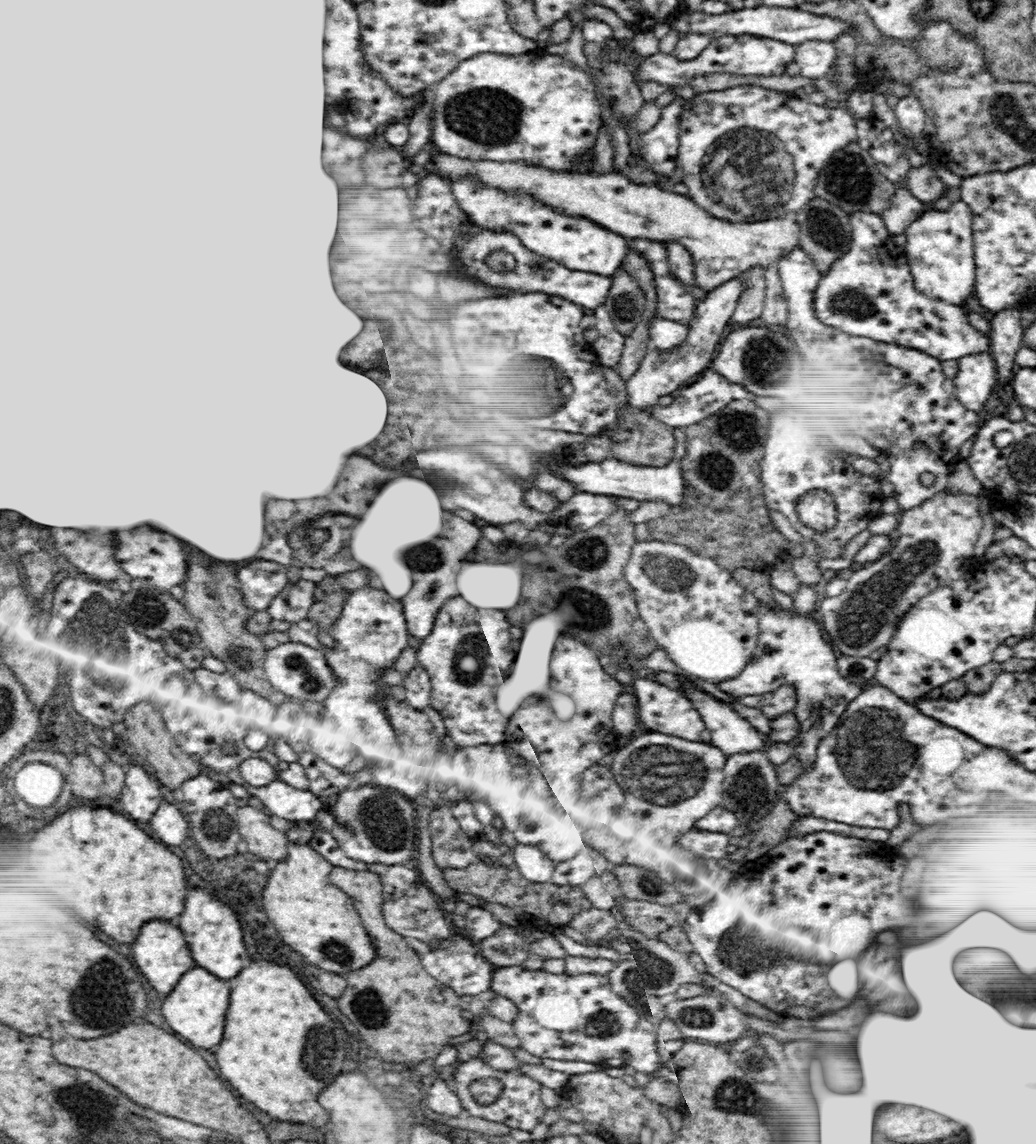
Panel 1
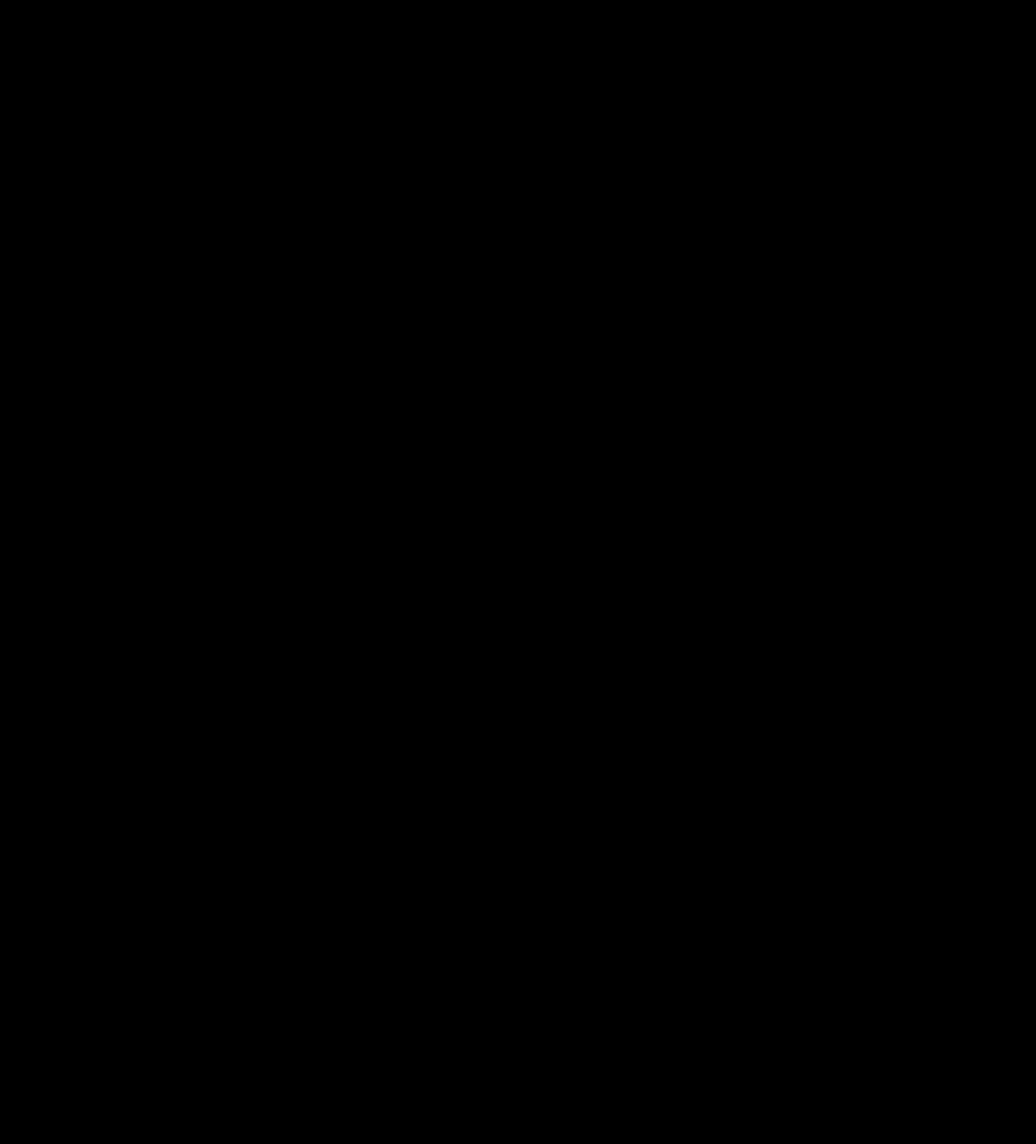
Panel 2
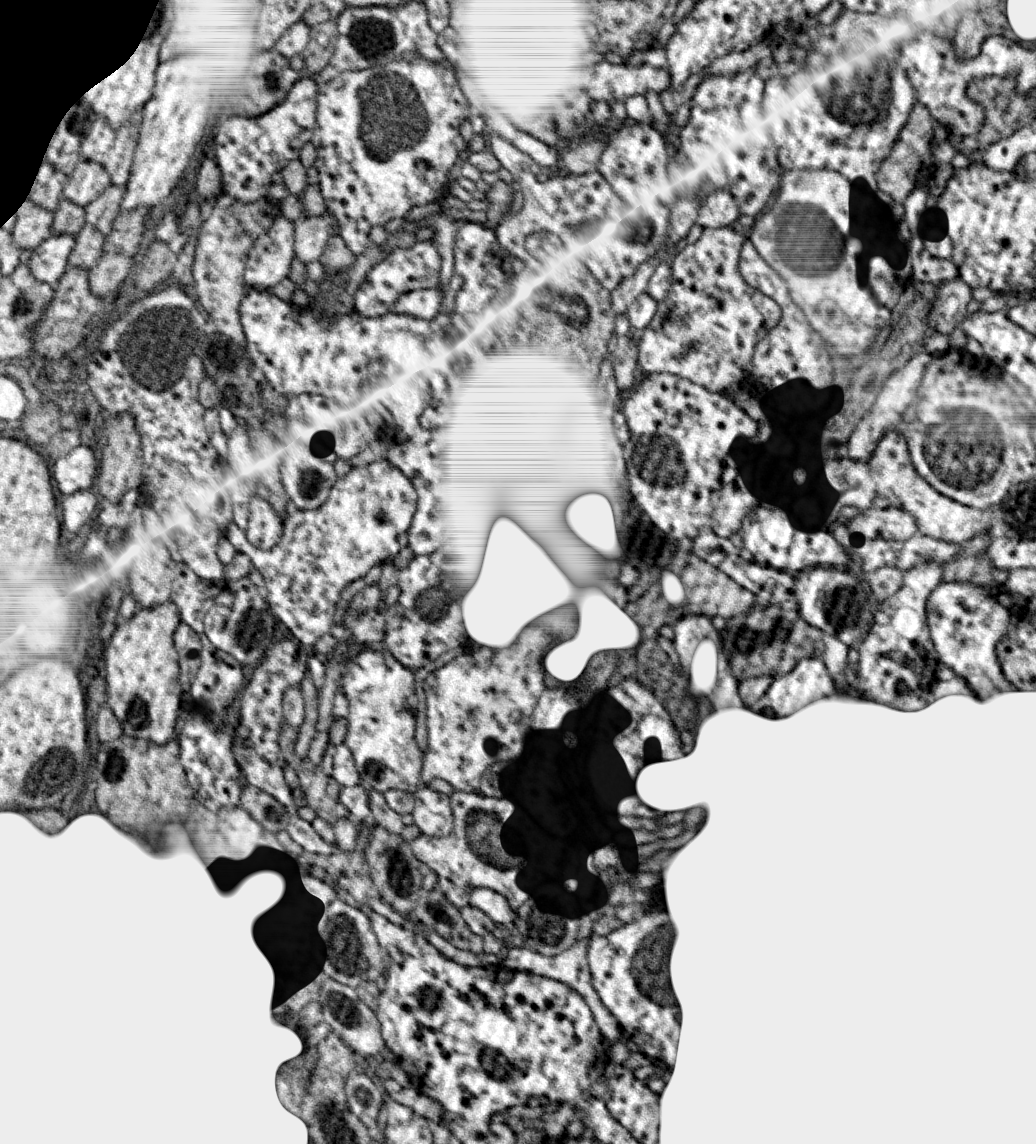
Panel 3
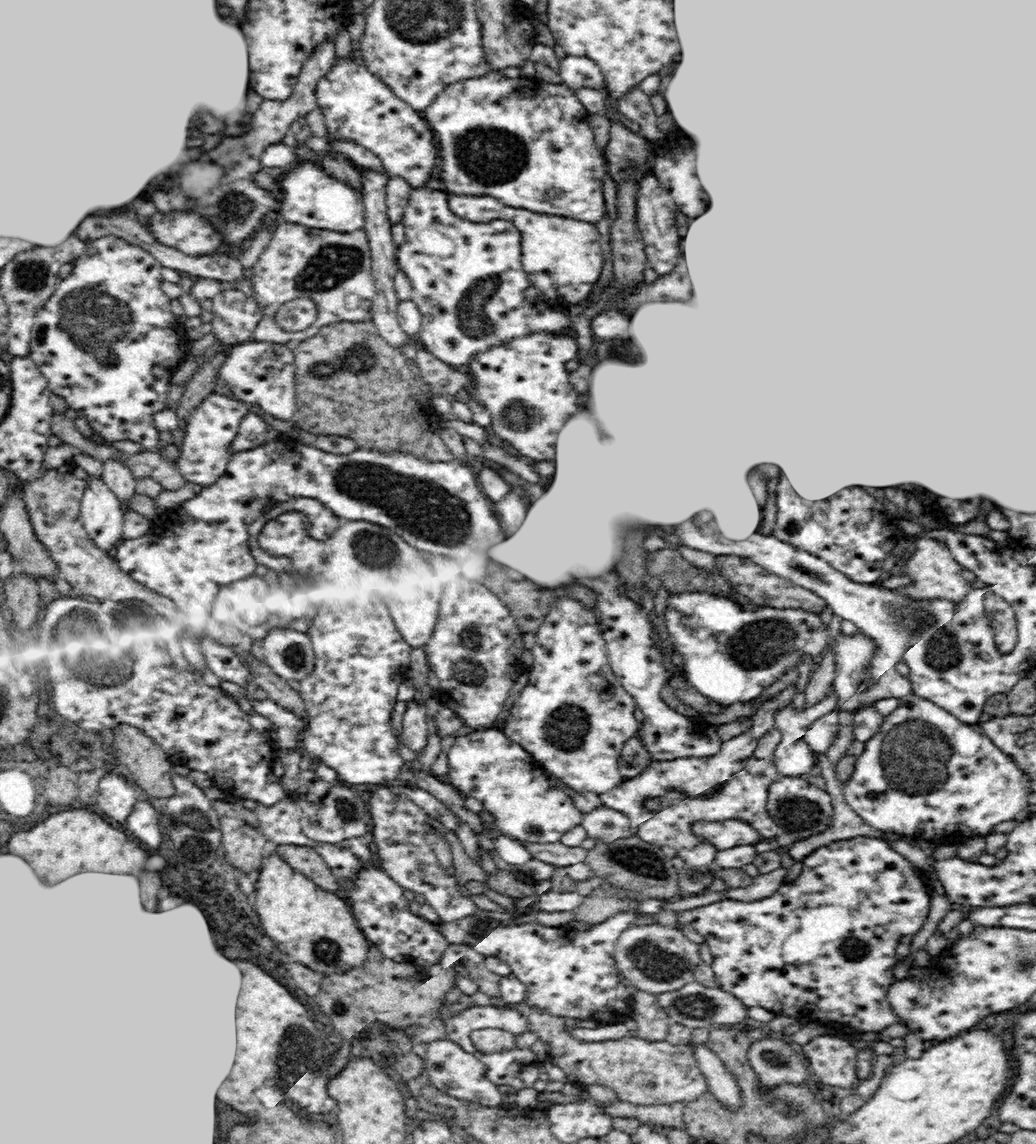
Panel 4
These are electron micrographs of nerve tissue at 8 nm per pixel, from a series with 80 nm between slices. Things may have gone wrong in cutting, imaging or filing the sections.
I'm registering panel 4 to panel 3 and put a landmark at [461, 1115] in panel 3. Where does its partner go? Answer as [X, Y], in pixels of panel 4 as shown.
[859, 1009]

